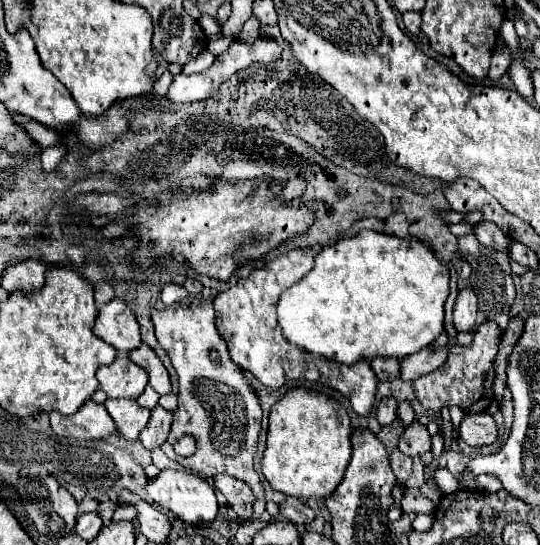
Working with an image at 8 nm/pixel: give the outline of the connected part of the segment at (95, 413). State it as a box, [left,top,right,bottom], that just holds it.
[50,399,116,439]

